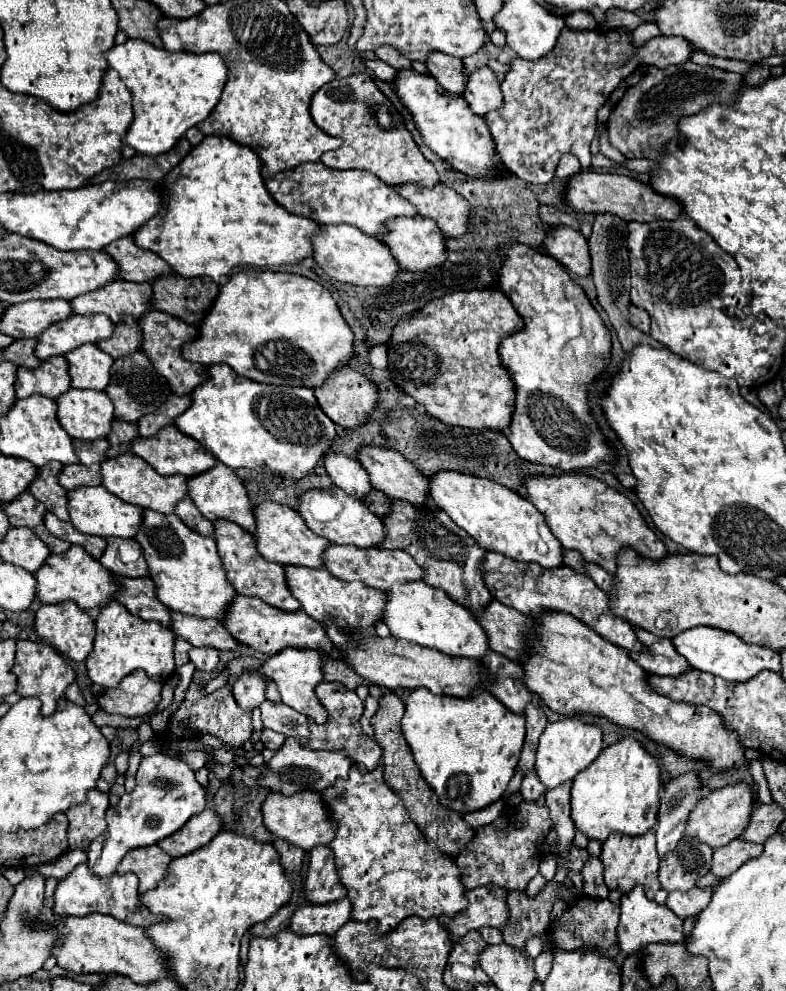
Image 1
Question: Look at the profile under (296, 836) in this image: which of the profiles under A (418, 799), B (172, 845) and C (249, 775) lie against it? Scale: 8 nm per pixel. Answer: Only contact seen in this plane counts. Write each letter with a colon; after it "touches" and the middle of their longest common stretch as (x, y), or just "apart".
A: apart
B: apart
C: touches (263, 819)

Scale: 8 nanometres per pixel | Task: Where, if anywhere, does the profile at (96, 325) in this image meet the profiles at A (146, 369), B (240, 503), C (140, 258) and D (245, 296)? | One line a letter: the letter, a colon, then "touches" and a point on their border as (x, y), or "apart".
A: apart
B: apart
C: apart
D: apart

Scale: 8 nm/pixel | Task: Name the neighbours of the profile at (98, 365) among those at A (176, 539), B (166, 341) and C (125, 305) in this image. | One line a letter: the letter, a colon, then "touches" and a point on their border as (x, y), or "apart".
A: apart
B: apart
C: apart

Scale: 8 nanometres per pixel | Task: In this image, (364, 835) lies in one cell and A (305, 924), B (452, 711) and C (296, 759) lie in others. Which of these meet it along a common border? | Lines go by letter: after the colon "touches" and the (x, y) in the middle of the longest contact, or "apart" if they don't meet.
A: touches (351, 906)
B: apart
C: touches (339, 778)

